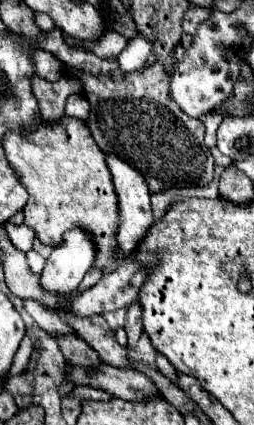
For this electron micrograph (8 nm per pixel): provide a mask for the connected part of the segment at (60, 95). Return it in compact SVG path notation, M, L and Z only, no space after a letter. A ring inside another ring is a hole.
M37 75L33 77L33 89L41 107L41 117L45 123L59 123L59 119L63 117L63 109L65 109L65 101L69 95L73 95L77 89L75 85L81 85L79 79L75 77L63 77L59 79L59 83L47 83L41 81Z

